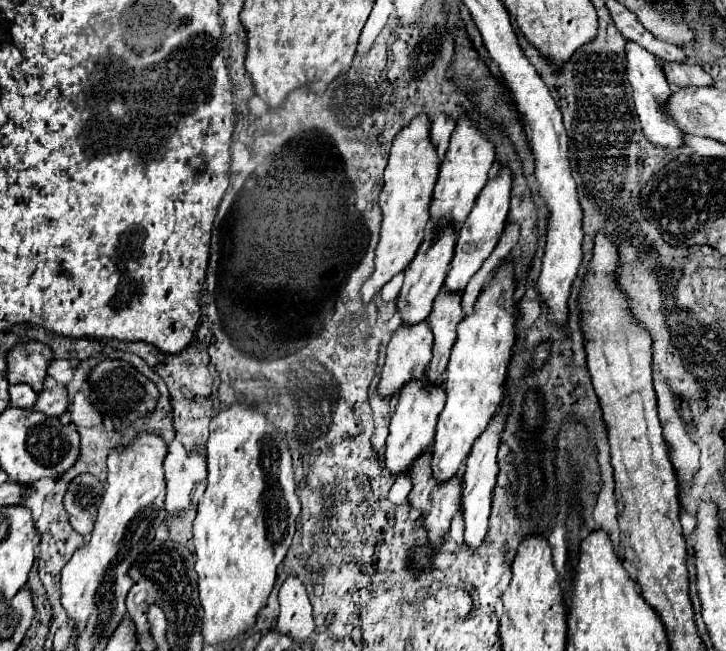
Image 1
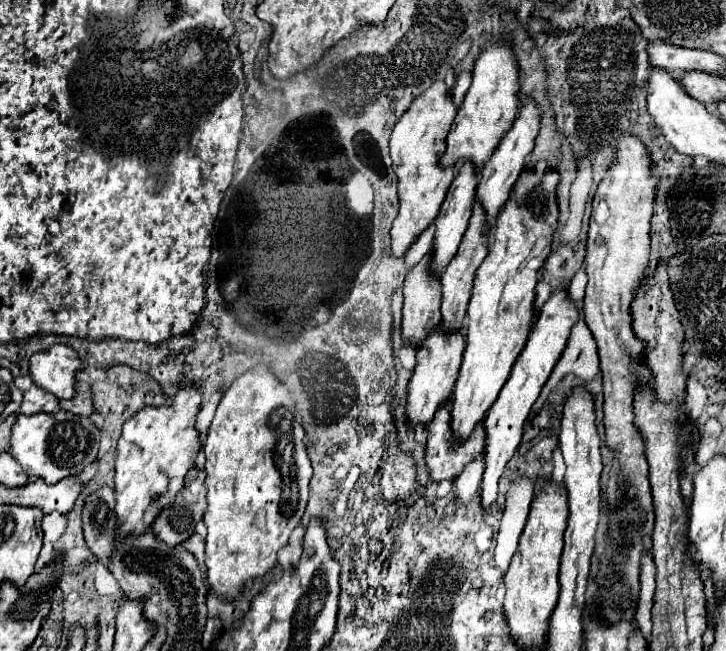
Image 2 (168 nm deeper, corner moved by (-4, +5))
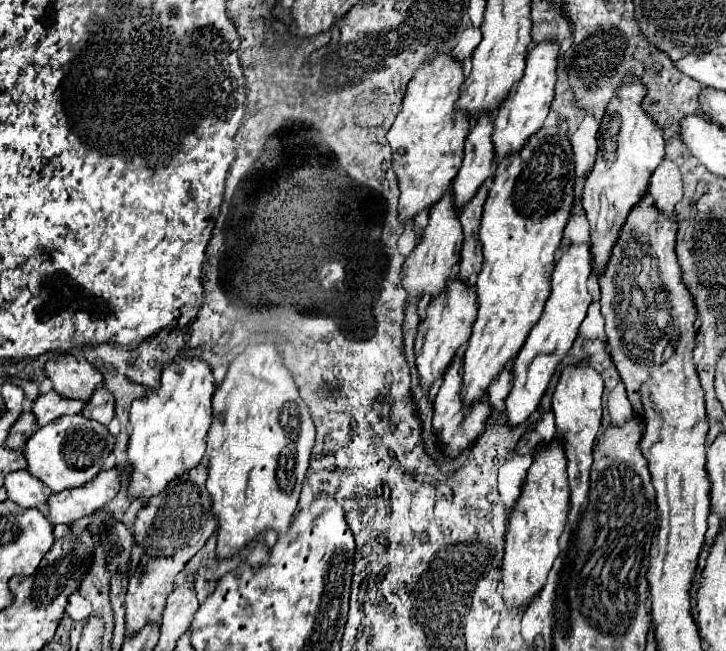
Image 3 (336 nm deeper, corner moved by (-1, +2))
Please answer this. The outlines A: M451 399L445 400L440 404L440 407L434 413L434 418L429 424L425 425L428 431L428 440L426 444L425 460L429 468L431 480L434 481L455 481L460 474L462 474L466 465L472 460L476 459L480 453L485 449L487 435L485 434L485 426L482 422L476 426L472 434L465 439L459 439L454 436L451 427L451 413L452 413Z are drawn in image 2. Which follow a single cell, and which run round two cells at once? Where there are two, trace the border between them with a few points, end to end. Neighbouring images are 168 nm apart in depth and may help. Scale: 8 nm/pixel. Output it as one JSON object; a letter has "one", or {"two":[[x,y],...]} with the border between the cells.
{"A":"one"}

